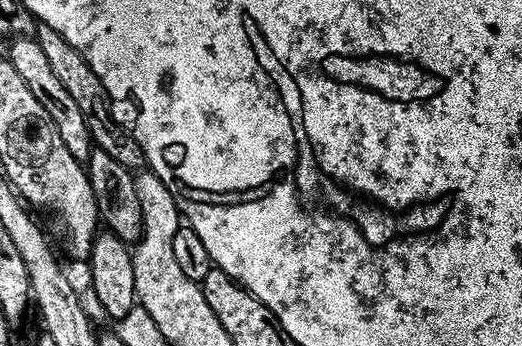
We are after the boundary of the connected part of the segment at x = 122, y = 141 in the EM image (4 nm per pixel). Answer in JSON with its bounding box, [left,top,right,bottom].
[34,22,145,173]

